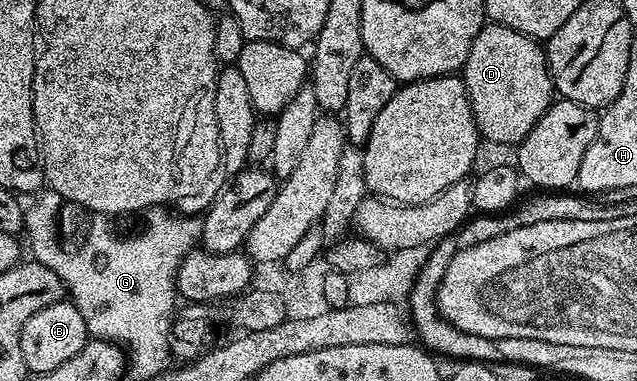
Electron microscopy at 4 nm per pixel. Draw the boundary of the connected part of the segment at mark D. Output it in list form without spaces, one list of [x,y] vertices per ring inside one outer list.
[[[485,22],[478,37],[474,37],[462,78],[476,127],[487,142],[489,139],[492,143],[520,144],[554,101],[545,48],[537,40],[500,23]]]

